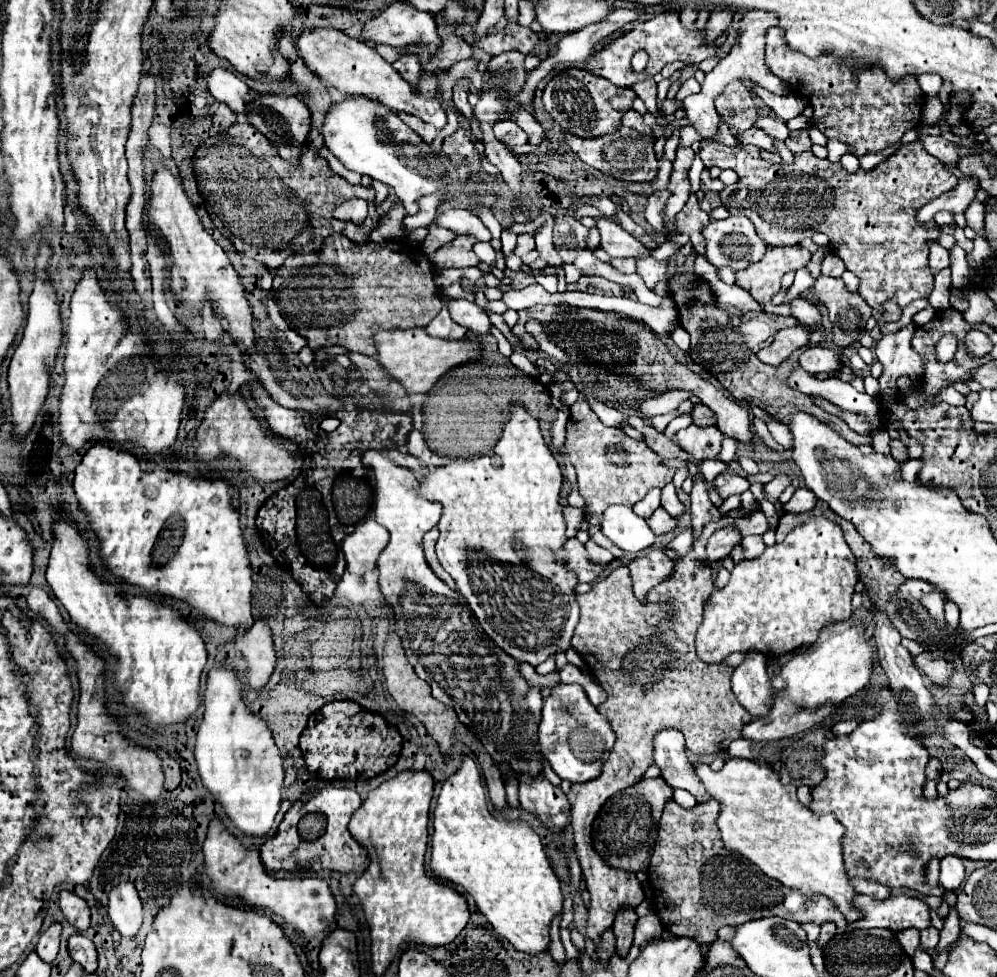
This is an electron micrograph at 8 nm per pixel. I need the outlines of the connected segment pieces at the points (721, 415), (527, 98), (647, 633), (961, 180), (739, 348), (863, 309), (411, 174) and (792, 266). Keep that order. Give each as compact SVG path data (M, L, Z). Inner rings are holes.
M567 304L559 306L533 306L529 310L519 312L519 322L513 326L513 334L521 338L523 344L531 350L539 350L539 342L535 336L525 332L527 320L539 320L545 334L551 342L555 342L565 354L571 356L573 362L587 364L597 374L617 374L617 376L629 376L645 390L651 390L655 394L665 394L671 390L689 390L693 396L697 396L703 404L711 408L711 412L717 416L717 428L739 440L739 442L751 442L753 434L749 430L749 410L729 396L725 396L721 390L717 390L713 384L703 380L699 374L691 372L687 364L681 364L675 360L675 356L669 352L669 348L659 340L659 336L649 330L643 322L619 316L615 312L603 312L593 308L573 308Z
M613 10L605 20L597 22L597 24L591 24L579 32L573 32L573 34L567 34L563 36L555 50L549 54L547 60L541 60L541 64L529 72L527 76L527 82L523 86L523 90L515 96L515 102L523 104L523 106L531 106L533 104L533 92L535 92L535 86L537 82L549 74L549 70L557 64L557 62L583 62L591 56L591 50L595 48L595 44L613 34L615 30L619 30L623 24L639 18L641 12L637 10Z
M705 528L701 536L693 542L691 550L675 560L675 574L667 578L667 582L655 586L649 594L671 594L671 600L667 602L639 602L633 596L631 590L631 576L623 566L613 568L605 578L593 584L593 588L587 594L577 594L575 600L581 608L581 620L575 628L575 634L571 638L571 646L581 654L591 674L595 674L597 682L607 692L607 700L597 706L597 710L609 720L617 740L613 750L609 752L609 758L603 762L601 776L583 784L573 784L567 798L571 802L571 832L575 840L575 854L581 864L587 890L591 894L591 904L587 912L587 936L597 942L599 934L605 928L611 928L615 914L621 910L621 906L639 906L643 902L643 890L639 880L633 872L625 870L611 870L599 854L591 846L591 822L595 820L599 808L605 804L609 796L613 796L619 790L629 788L631 784L639 782L643 772L653 764L653 734L663 728L677 728L683 732L687 748L693 754L719 754L725 752L727 746L741 738L741 728L751 722L751 716L747 710L739 704L735 698L729 678L731 678L731 666L727 664L707 664L699 660L695 650L695 634L697 628L703 622L703 604L709 598L713 590L713 570L705 564Z
M944 164L944 168L945 167L948 171L957 176L957 186L955 186L953 190L949 190L947 194L943 194L943 196L931 200L929 204L925 204L925 206L917 212L917 222L927 224L927 222L931 222L933 216L935 216L937 212L941 212L941 210L951 212L951 214L961 214L961 212L965 212L967 206L973 202L979 184L977 184L975 180L965 178L958 168L952 168Z
M705 280L705 284L701 282L701 286L705 290L705 304L701 300L693 298L689 304L679 306L679 324L691 336L689 356L695 364L701 364L705 370L709 370L735 400L755 404L755 406L763 408L765 412L769 412L775 420L779 420L783 424L789 422L789 412L801 410L801 412L807 412L807 414L815 416L817 420L821 420L823 424L833 428L835 432L839 432L851 444L857 444L857 446L859 444L871 444L871 434L853 432L847 426L847 422L843 422L839 416L823 412L819 406L815 406L811 396L807 396L799 390L791 390L791 386L787 386L789 374L799 368L801 352L811 348L811 346L819 346L825 340L827 330L823 326L811 328L809 330L809 344L803 346L801 350L797 350L795 354L791 354L791 358L787 358L787 362L783 362L779 366L771 366L771 364L761 362L757 358L757 352L761 348L769 346L771 336L775 336L777 330L787 328L787 326L795 326L795 324L799 326L799 320L795 320L793 316L783 318L783 316L775 316L775 314L767 314L767 312L755 312L755 310L751 310L743 316L733 316L727 310L719 310L719 306L713 298L713 292L711 292L711 284L707 280ZM729 320L731 320L731 324L729 324Z
M819 276L803 298L827 308L829 320L835 324L835 346L845 348L859 342L871 318L871 306L867 306L859 292L849 292L841 278Z
M347 96L343 102L331 104L325 112L321 126L321 136L325 148L347 168L359 174L367 174L387 186L391 186L397 198L405 204L409 214L417 212L417 198L431 194L435 190L445 190L449 170L437 164L437 156L391 108L381 102Z
M799 246L769 248L759 262L753 262L753 266L735 272L737 286L749 290L749 294L757 302L763 302L763 298L769 298L779 290L779 280L783 278L785 272L799 270L809 260L811 254Z

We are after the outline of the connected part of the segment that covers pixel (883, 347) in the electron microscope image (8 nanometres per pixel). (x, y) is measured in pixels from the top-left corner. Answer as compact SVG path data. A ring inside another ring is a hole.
M915 324L901 328L895 334L883 336L877 342L877 360L883 364L883 374L879 378L879 396L897 394L897 378L905 374L917 374L917 382L923 378L925 360L911 348L911 336Z

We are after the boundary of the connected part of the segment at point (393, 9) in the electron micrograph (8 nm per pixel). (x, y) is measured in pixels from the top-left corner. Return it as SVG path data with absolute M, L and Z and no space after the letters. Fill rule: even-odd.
M393 2L379 16L365 22L361 40L371 40L373 44L389 44L397 48L409 44L431 44L433 48L441 46L433 16L405 2Z

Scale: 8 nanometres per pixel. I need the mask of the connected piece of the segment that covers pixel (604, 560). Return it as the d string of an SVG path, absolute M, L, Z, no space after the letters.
M589 540L589 542L585 544L585 548L587 548L589 560L591 560L593 564L609 564L609 562L613 560L613 554L611 554L609 550L605 550L605 548L597 546L593 540Z

